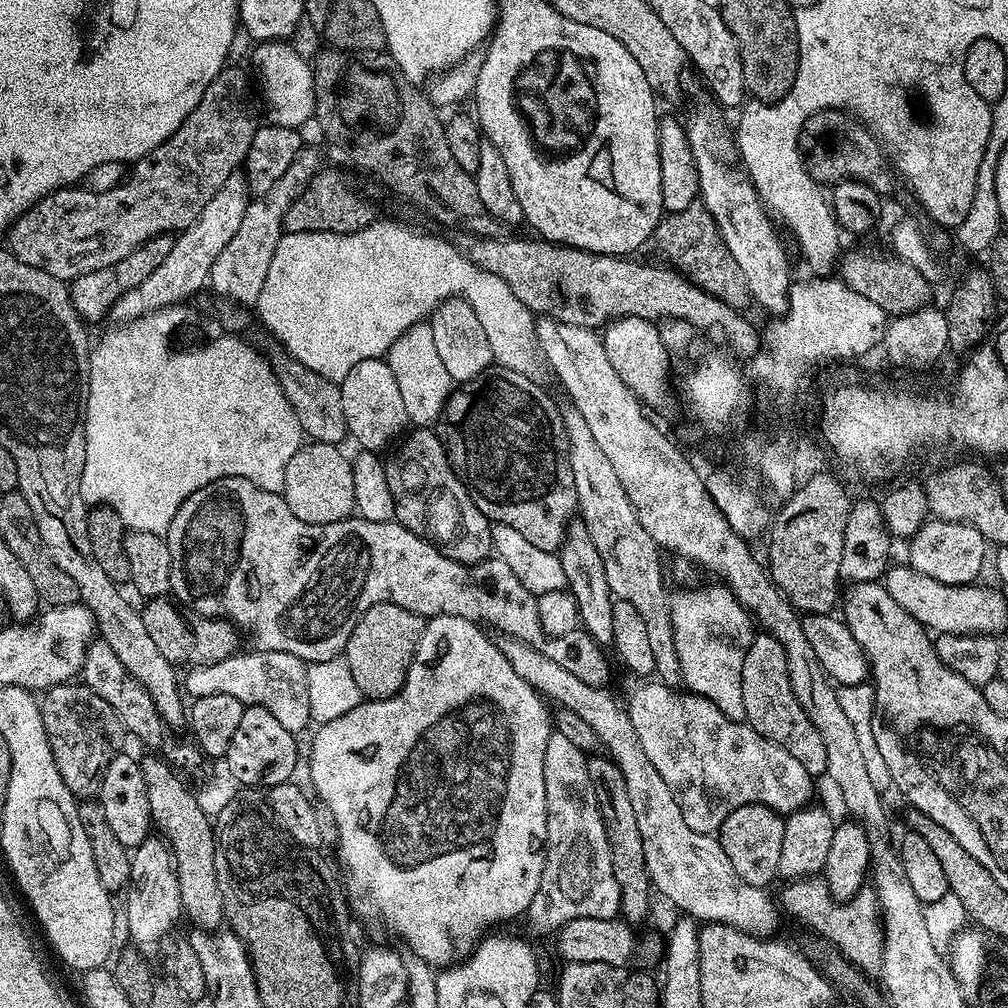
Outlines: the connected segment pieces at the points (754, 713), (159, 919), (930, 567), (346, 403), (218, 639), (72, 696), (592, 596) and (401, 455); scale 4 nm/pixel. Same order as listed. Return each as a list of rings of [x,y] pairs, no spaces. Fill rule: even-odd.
[[[753,635],[742,662],[742,706],[744,720],[762,738],[777,744],[786,754],[793,756],[814,778],[823,777],[828,770],[828,751],[817,734],[815,726],[804,712],[803,706],[790,702],[786,695],[786,669],[784,651],[773,636]],[[784,692],[785,696],[784,697]]]
[[[152,834],[133,849],[131,860],[130,886],[132,898],[128,904],[126,928],[131,945],[144,956],[150,958],[156,953],[162,940],[181,919],[181,892],[178,890],[180,875],[177,861],[174,860],[172,847],[163,837]]]
[[[927,519],[919,531],[911,538],[909,567],[924,577],[946,585],[962,585],[973,583],[984,564],[984,556],[988,550],[987,541],[972,526],[964,523],[952,523],[949,520]]]
[[[387,359],[358,362],[358,366],[350,370],[348,377],[339,381],[339,386],[342,394],[342,414],[346,414],[346,426],[351,439],[356,439],[361,444],[361,449],[379,453],[380,448],[386,447],[388,443],[391,445],[409,427],[406,405],[402,402],[398,381],[394,379]]]
[[[160,596],[151,597],[145,604],[148,605],[142,608],[142,615],[146,630],[154,646],[158,646],[162,658],[166,658],[172,664],[185,664],[185,669],[188,670],[208,667],[241,651],[242,633],[229,619],[217,620],[214,616],[203,616],[197,612],[189,614],[179,603]]]
[[[69,682],[47,689],[40,700],[40,713],[58,774],[62,774],[62,782],[66,782],[70,794],[80,802],[91,801],[88,800],[91,796],[92,799],[99,797],[107,767],[125,747],[126,733],[118,714],[114,714],[114,709],[83,682]]]
[[[581,520],[573,521],[561,544],[558,553],[562,562],[563,573],[567,578],[567,589],[571,592],[579,606],[580,621],[583,631],[595,638],[597,644],[608,646],[613,643],[613,606],[614,597],[606,579],[606,570],[603,569],[602,558],[599,557],[598,548],[594,546],[585,524]]]
[[[428,426],[409,431],[395,445],[396,453],[387,457],[384,473],[386,482],[390,482],[390,494],[394,494],[396,520],[433,544],[446,558],[460,564],[480,564],[493,555],[493,525],[478,510],[471,492],[454,470],[443,440],[432,431]]]

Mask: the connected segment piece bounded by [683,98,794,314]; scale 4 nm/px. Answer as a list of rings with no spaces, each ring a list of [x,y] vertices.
[[[705,98],[693,104],[688,112],[688,120],[683,121],[690,150],[694,150],[694,162],[698,166],[698,200],[714,218],[722,240],[726,242],[726,250],[730,250],[734,262],[738,262],[738,270],[742,278],[746,278],[746,290],[750,290],[752,295],[752,304],[774,312],[770,314],[783,314],[787,310],[794,276],[788,269],[784,244],[772,225],[773,217],[766,211],[756,187],[748,179],[748,173],[738,163],[736,137],[730,124],[724,121],[723,114],[721,105],[711,98]]]

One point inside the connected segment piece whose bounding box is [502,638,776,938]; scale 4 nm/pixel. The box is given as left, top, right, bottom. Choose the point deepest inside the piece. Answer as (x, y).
(688, 867)

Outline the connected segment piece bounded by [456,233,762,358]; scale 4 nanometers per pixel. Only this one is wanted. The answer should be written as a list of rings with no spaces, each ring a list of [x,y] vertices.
[[[461,233],[456,240],[458,249],[468,260],[474,262],[487,273],[502,278],[510,290],[514,290],[514,298],[522,302],[537,317],[557,320],[559,324],[582,326],[593,330],[603,329],[613,320],[623,316],[646,318],[653,322],[669,320],[685,320],[696,329],[697,333],[709,336],[713,345],[728,344],[727,351],[736,358],[752,358],[762,348],[762,336],[750,321],[744,317],[743,311],[732,308],[726,302],[714,298],[704,288],[697,287],[685,275],[668,266],[659,268],[656,264],[639,264],[636,258],[621,258],[618,256],[598,255],[595,252],[582,251],[568,245],[553,244],[542,238],[524,240],[503,237],[474,236]]]

